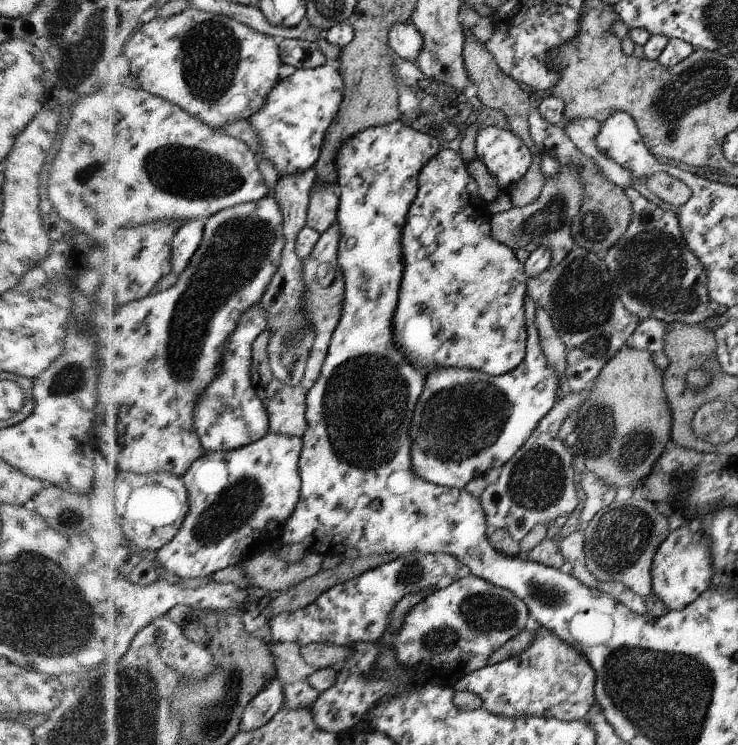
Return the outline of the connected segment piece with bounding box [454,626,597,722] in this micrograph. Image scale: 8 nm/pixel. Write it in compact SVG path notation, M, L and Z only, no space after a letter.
M536 626L536 630L535 640L522 654L493 665L488 664L484 668L464 675L457 680L454 689L469 690L478 694L483 702L482 707L488 712L508 716L510 719L526 715L570 722L579 721L582 716L586 716L586 712L596 702L597 674L592 664L582 652L558 638L557 634L544 627Z

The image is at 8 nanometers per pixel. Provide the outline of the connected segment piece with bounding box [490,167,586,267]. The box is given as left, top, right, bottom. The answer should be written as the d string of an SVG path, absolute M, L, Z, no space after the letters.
M561 167L561 174L545 180L540 196L525 207L512 207L510 210L496 213L490 218L492 235L499 243L518 250L533 242L538 247L547 248L552 252L552 266L560 264L569 256L575 246L572 231L573 218L581 210L584 200L583 182L580 169Z

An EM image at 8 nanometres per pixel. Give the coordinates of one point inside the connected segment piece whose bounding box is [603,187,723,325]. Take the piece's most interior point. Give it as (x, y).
(657, 275)

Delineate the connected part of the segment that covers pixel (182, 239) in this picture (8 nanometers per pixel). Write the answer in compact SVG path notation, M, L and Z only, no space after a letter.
M203 220L185 222L173 242L173 267L178 275L186 272L205 240L207 223Z

